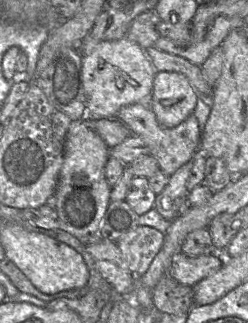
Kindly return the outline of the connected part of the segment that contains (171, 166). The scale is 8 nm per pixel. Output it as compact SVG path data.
M135 103L123 106L117 113L116 119L122 121L135 136L140 137L149 148L150 155L158 161L160 170L167 176L171 176L182 165L191 161L195 153L200 149L201 130L198 120L192 114L183 122L173 128L161 126L150 105Z

